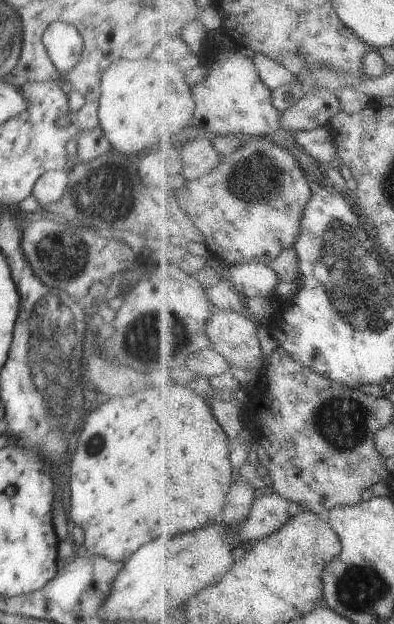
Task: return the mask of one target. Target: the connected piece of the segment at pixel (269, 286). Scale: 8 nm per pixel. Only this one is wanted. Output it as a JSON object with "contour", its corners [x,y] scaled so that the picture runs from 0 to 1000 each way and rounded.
{"contour":[[[673,421],[589,426],[584,444],[624,478],[642,474],[685,478],[683,471],[698,471],[713,450],[706,436],[688,425]]]}

